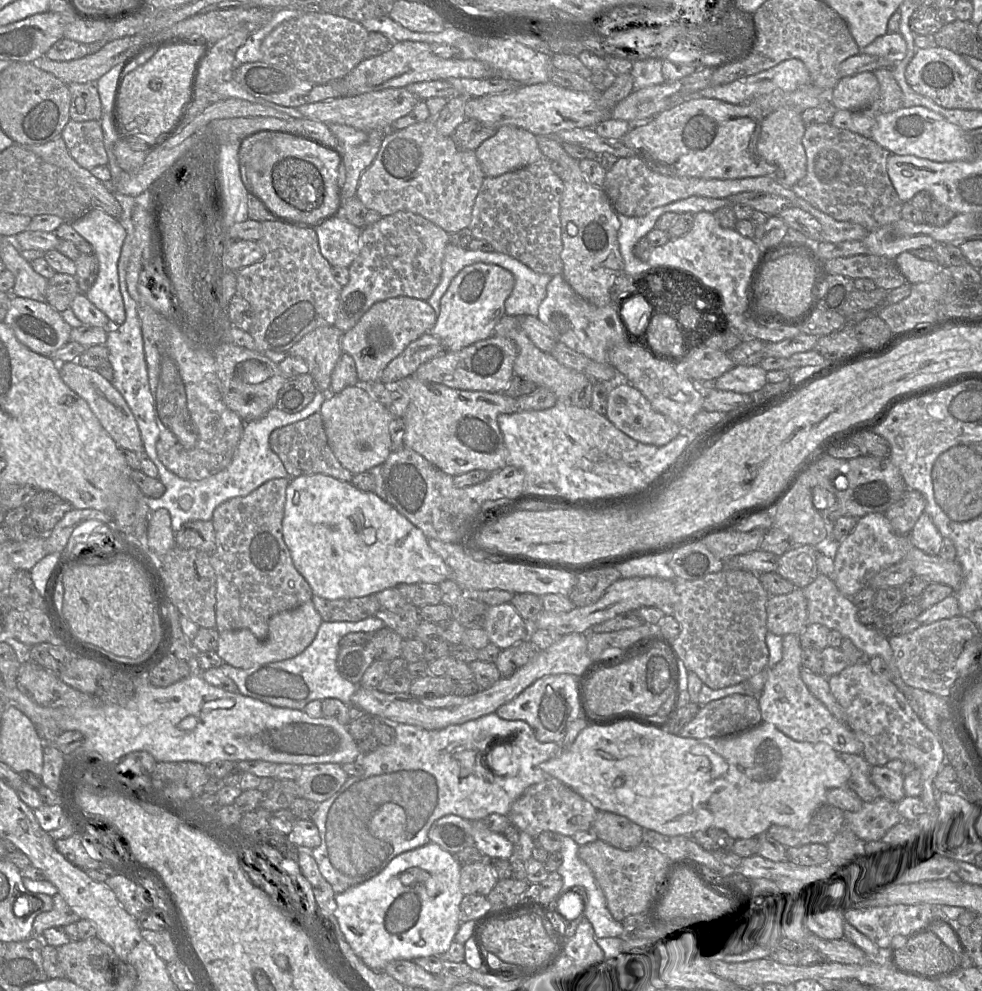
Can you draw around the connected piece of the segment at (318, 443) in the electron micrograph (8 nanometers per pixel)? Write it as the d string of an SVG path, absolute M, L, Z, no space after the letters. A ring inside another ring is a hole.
M320 412L274 430L270 434L269 444L273 452L280 458L290 478L301 475L323 474L350 483L354 476L340 464L329 447Z

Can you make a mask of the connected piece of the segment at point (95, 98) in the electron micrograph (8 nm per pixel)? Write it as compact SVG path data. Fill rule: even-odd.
M95 82L71 83L69 117L73 121L100 120L102 105Z

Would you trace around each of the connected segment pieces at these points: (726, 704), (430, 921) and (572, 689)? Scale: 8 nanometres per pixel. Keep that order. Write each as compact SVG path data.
M733 694L700 706L699 712L679 731L684 738L722 738L762 723L757 697Z
M427 843L419 848L404 852L393 858L388 865L376 876L351 887L343 893L336 894L336 910L334 916L338 921L340 930L353 952L373 971L384 971L385 966L393 960L410 960L428 957L432 955L442 955L445 953L452 942L460 926L460 903L464 894L460 888L461 864L457 861L454 854L442 849L434 843Z
M555 674L539 678L510 702L500 706L496 713L504 720L522 720L530 725L536 739L542 743L561 742L569 726L579 717L582 681L571 674Z

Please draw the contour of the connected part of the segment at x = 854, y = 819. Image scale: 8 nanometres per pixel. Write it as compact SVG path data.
M880 796L876 800L863 803L862 807L854 812L845 812L845 827L863 843L876 841L889 829L901 822L901 816L896 810L895 803Z

